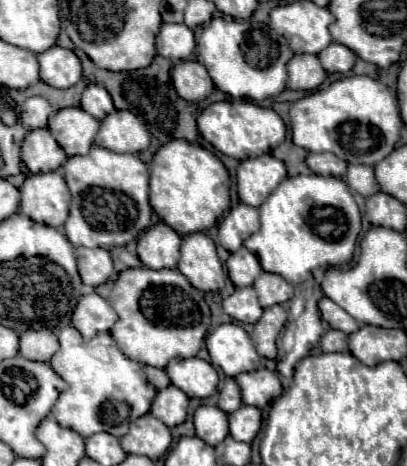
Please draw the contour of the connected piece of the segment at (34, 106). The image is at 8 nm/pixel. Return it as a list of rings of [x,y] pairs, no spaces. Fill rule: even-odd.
[[[32,96],[22,104],[22,122],[34,130],[34,128],[46,128],[48,116],[52,114],[52,108],[48,104],[48,100],[40,98],[40,96]]]

